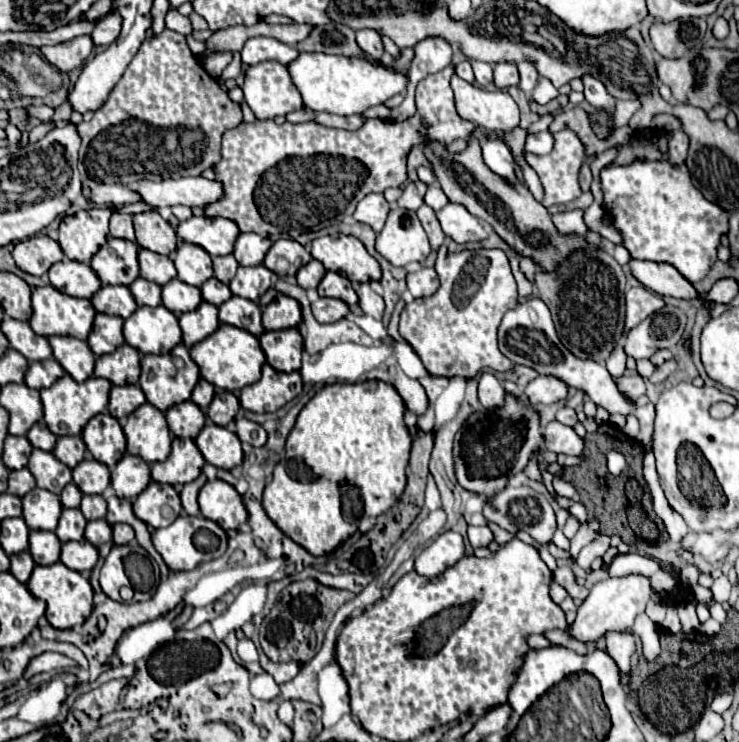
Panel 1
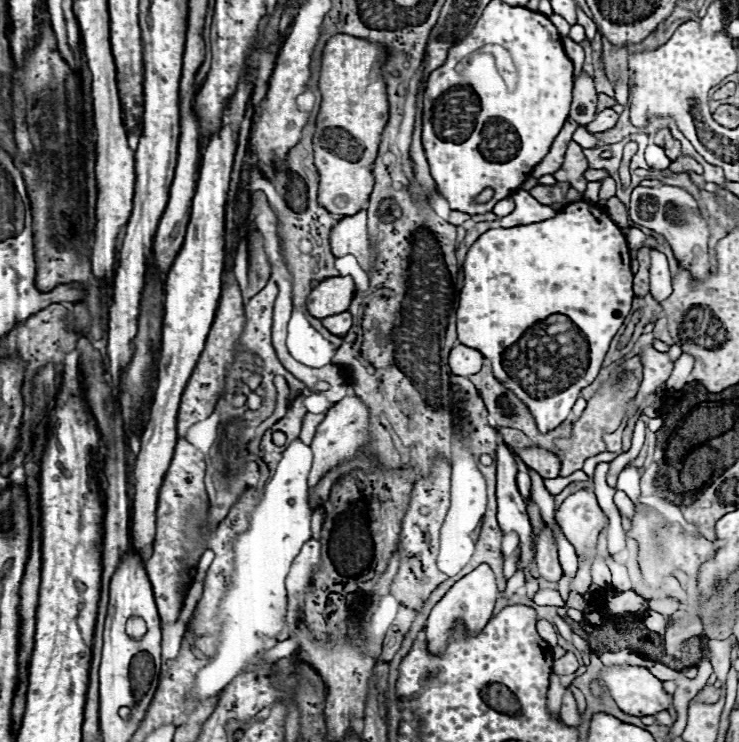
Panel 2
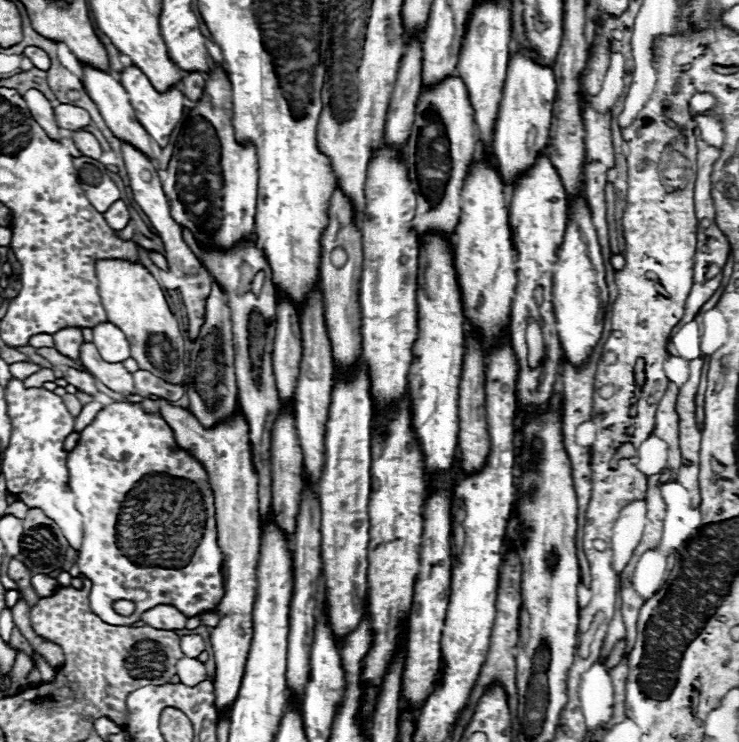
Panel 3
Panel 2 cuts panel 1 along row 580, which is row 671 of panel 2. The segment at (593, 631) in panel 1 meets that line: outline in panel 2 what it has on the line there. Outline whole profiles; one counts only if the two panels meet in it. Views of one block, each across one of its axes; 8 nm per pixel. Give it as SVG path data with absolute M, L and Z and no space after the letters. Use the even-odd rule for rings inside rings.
M604 666L600 682L620 710L632 716L654 716L672 704L672 696L662 690L662 682L644 666Z

